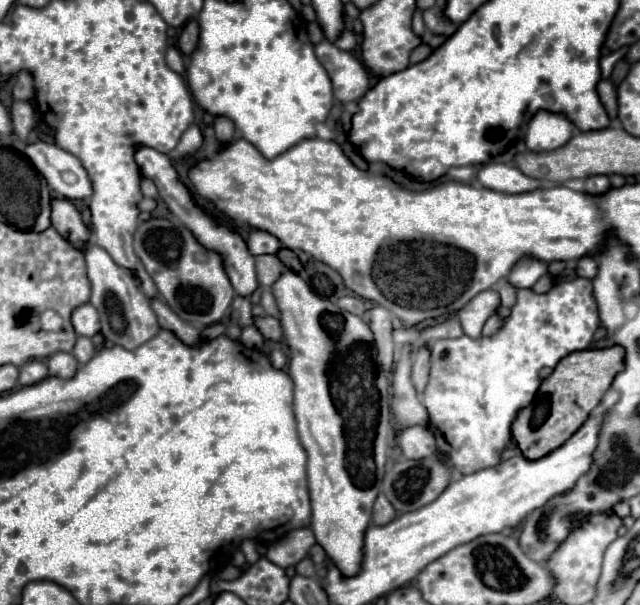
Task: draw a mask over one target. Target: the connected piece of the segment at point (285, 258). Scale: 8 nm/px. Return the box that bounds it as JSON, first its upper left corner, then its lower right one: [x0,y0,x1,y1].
[278,248,302,274]

